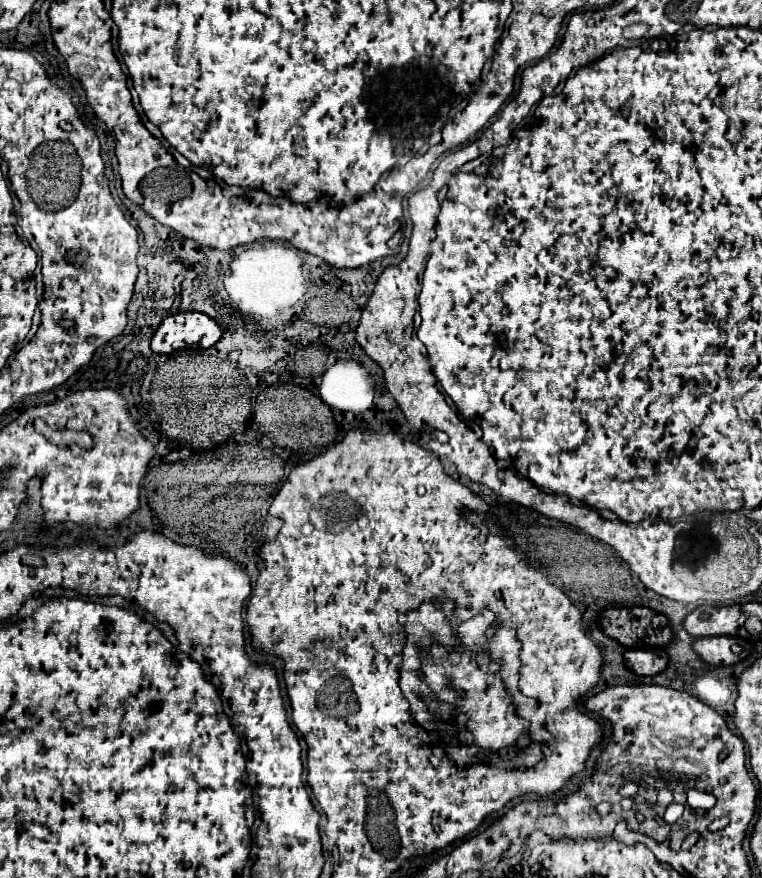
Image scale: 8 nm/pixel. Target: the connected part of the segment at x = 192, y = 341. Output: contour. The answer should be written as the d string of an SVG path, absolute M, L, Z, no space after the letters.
M177 313L163 319L151 341L151 349L155 353L171 353L189 345L209 349L223 333L225 329L205 313Z

